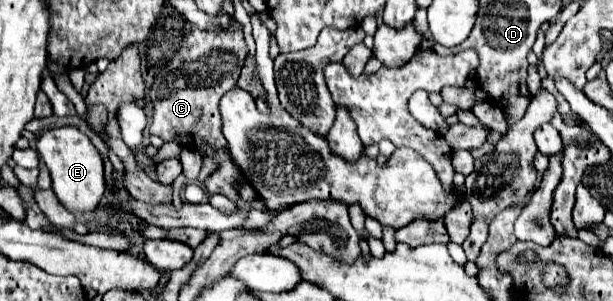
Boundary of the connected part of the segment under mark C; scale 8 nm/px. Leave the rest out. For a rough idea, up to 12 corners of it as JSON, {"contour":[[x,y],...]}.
{"contour":[[240,28],[190,34],[148,88],[148,132],[224,148]]}

